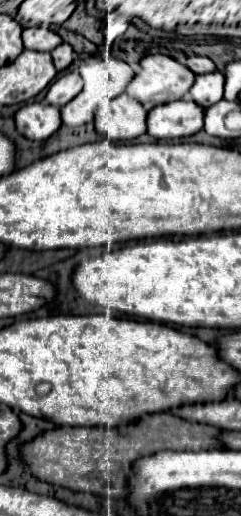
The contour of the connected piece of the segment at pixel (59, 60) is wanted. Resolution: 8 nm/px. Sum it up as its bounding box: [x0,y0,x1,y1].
[51,43,73,71]

